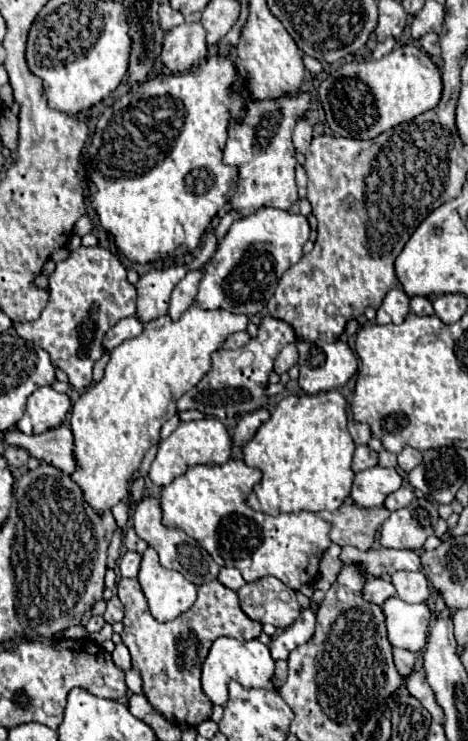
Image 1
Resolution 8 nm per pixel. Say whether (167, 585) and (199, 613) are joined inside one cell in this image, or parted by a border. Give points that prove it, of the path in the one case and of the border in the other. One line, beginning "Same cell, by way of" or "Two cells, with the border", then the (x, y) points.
Two cells, with the border (136, 578), (141, 584), (141, 589), (143, 590), (143, 595), (151, 615), (161, 623), (173, 621), (181, 613), (188, 611), (195, 604), (198, 588)

